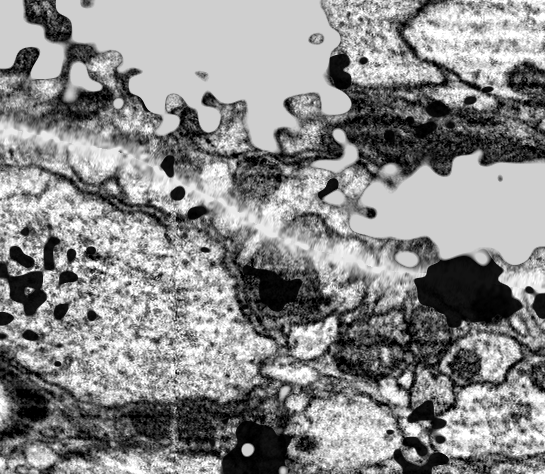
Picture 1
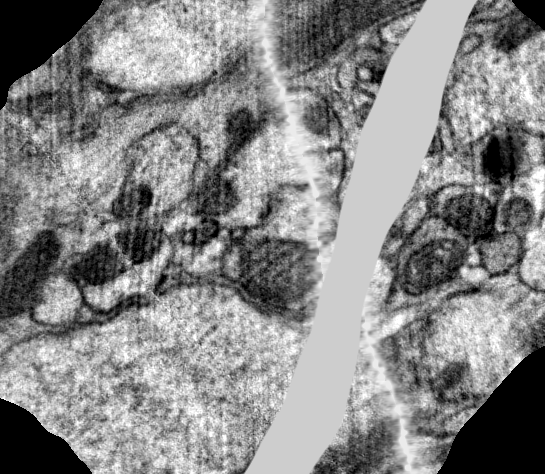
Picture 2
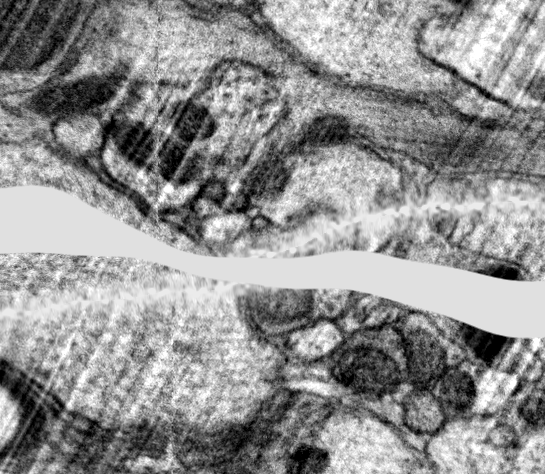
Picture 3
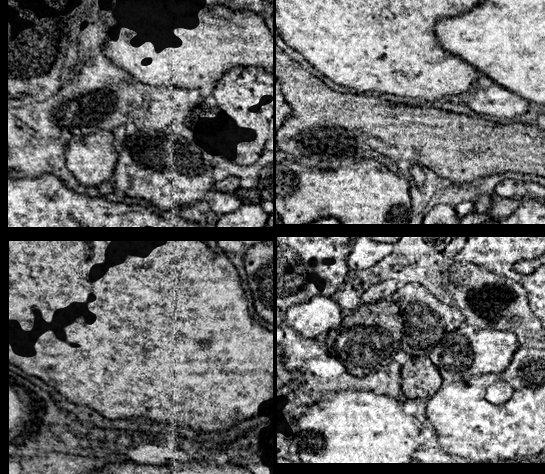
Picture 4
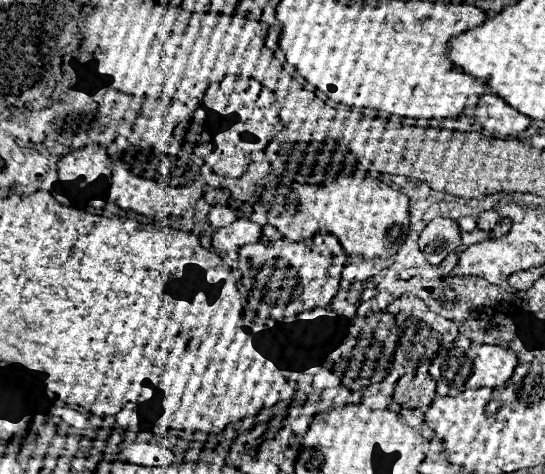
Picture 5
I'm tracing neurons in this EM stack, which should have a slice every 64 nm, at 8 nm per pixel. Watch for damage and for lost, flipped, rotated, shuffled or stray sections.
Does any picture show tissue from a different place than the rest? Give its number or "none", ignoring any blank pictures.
none

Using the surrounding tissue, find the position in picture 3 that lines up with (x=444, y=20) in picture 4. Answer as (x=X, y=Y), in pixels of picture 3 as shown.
(x=433, y=29)

